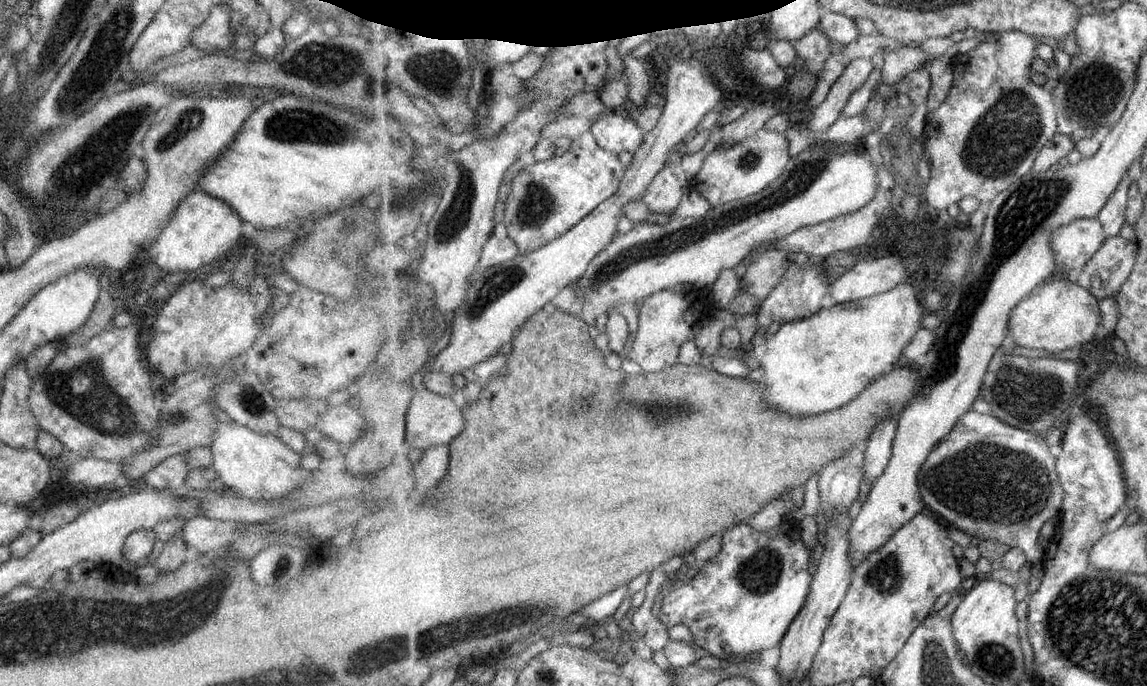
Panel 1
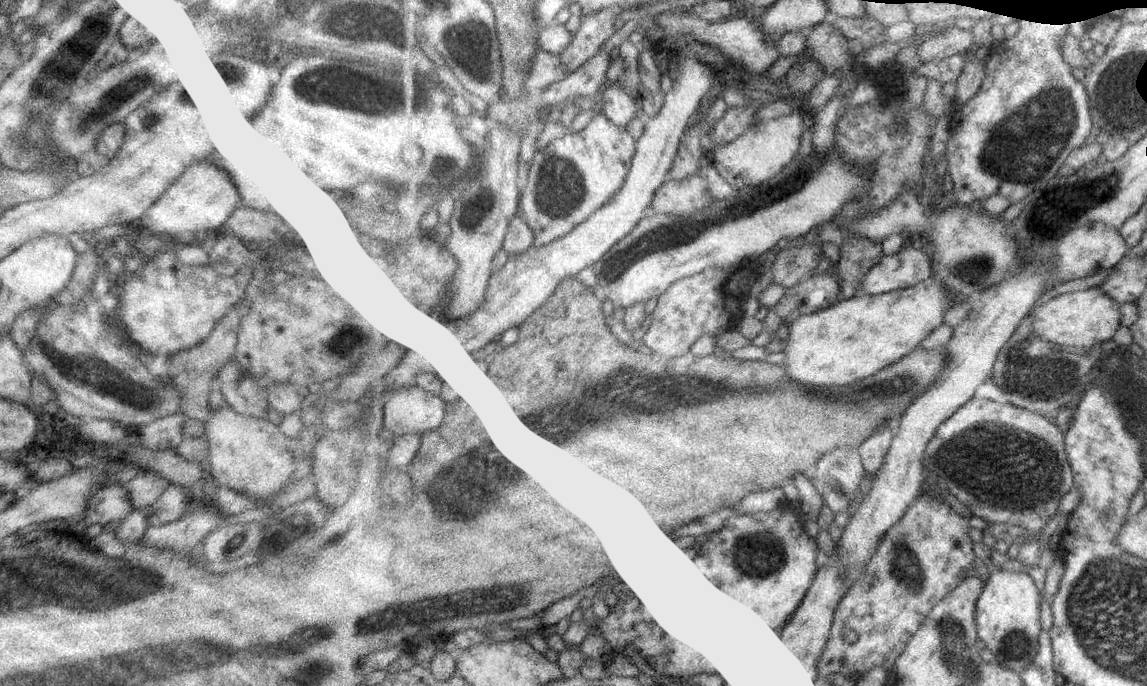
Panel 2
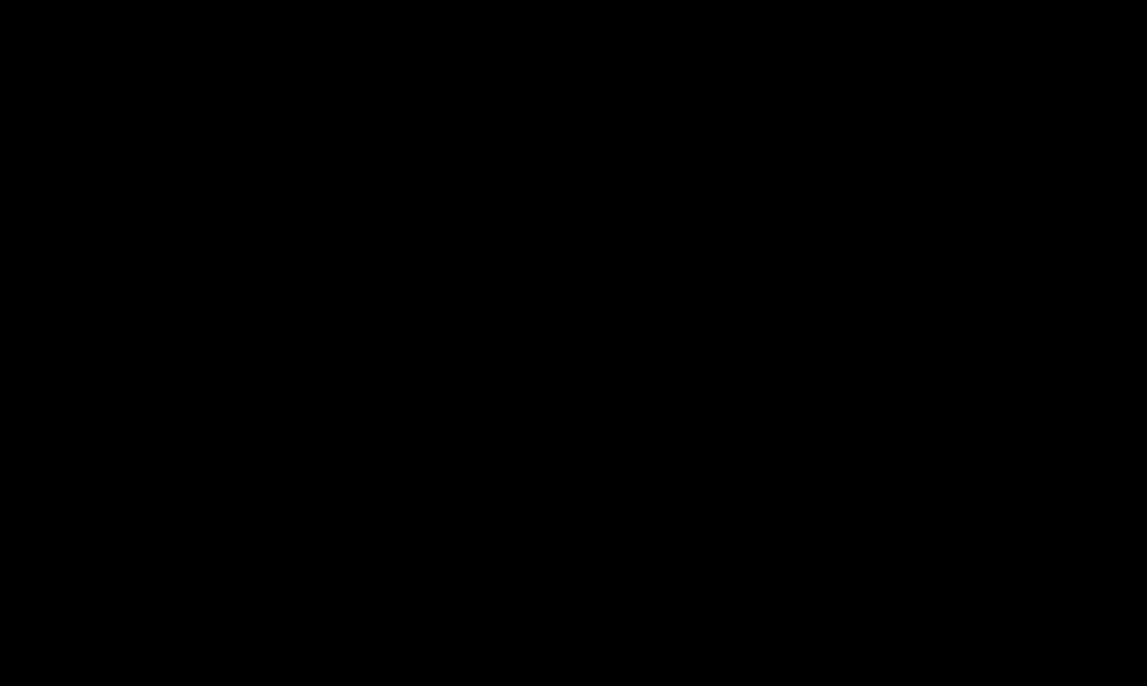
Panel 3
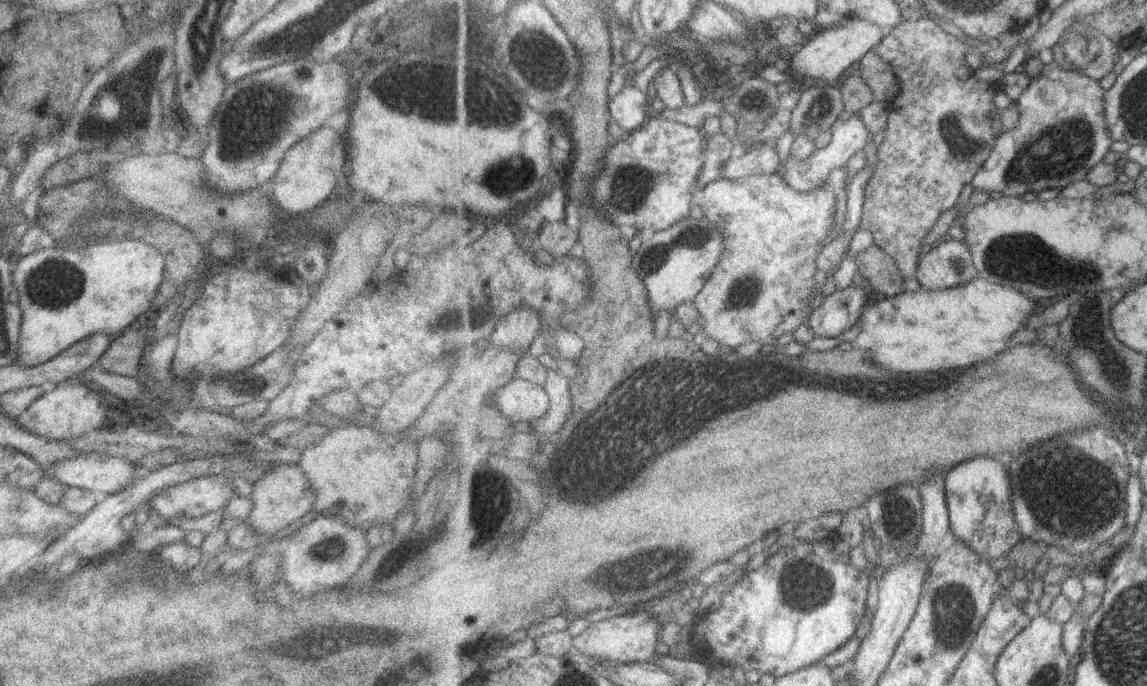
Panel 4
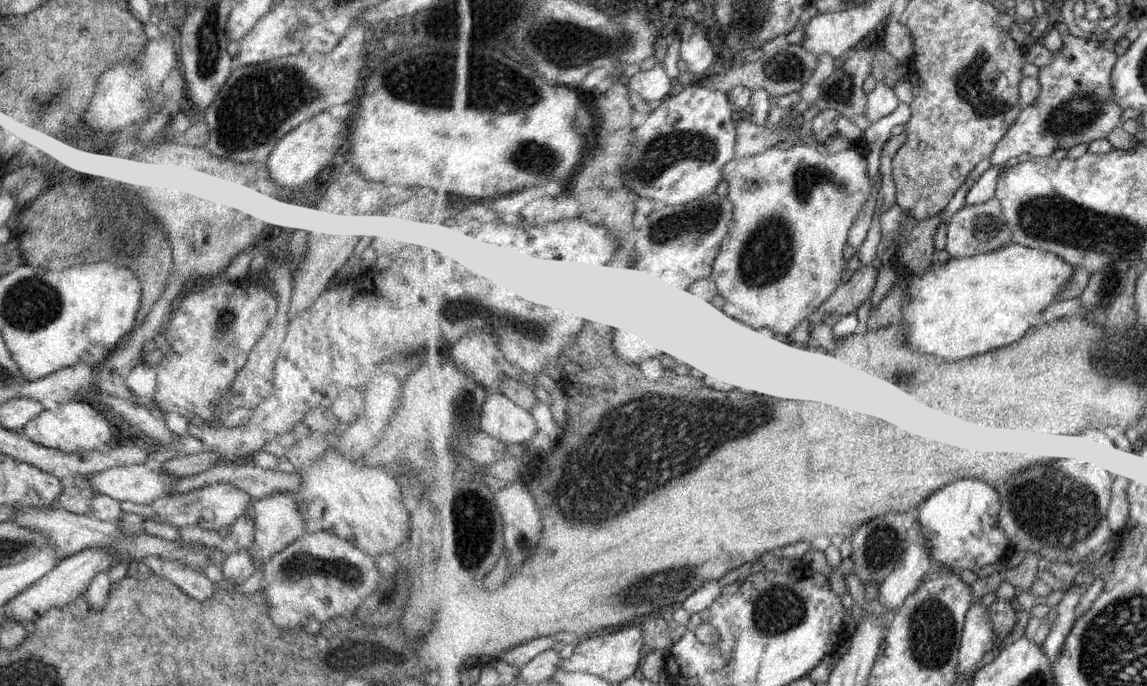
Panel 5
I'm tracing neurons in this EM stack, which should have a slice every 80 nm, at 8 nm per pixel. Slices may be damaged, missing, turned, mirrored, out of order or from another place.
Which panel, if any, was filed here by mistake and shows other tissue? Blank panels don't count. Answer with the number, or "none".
none

